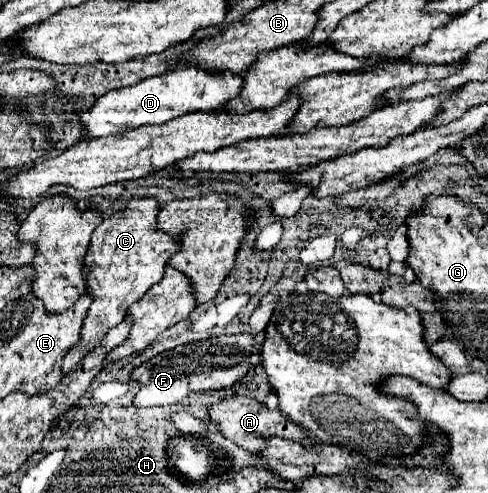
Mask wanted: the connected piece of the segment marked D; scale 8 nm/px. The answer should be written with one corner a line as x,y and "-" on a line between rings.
176,67
158,77
142,79
136,85
108,91
98,97
94,105
80,115
80,125
86,139
118,135
142,125
162,125
170,119
176,119
194,111
216,111
226,101
234,99
242,89
242,77
224,73
208,73
196,67

